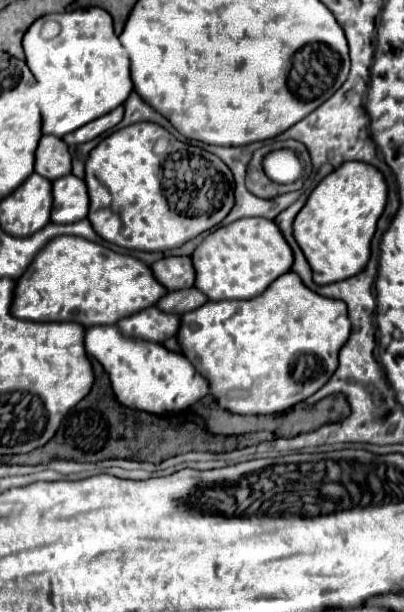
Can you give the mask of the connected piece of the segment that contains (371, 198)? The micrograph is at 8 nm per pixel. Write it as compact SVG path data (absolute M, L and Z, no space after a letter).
M343 163L331 171L309 195L293 221L293 237L313 271L317 285L329 285L357 275L371 255L371 237L387 203L383 175L367 163Z

